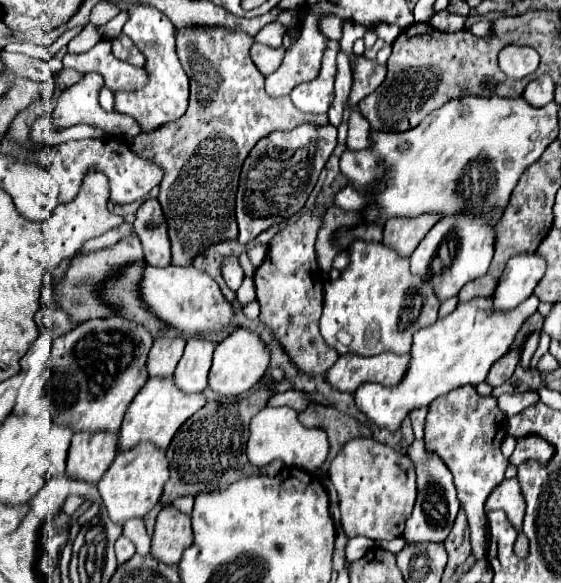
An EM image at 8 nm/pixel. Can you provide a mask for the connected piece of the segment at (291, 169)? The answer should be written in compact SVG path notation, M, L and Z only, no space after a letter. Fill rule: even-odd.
M301 124L289 132L271 132L255 144L249 152L243 168L237 190L237 224L239 224L239 242L247 244L257 234L269 226L281 224L283 220L297 216L305 206L311 190L317 184L317 178L337 146L337 128L327 124L319 128L315 124Z

